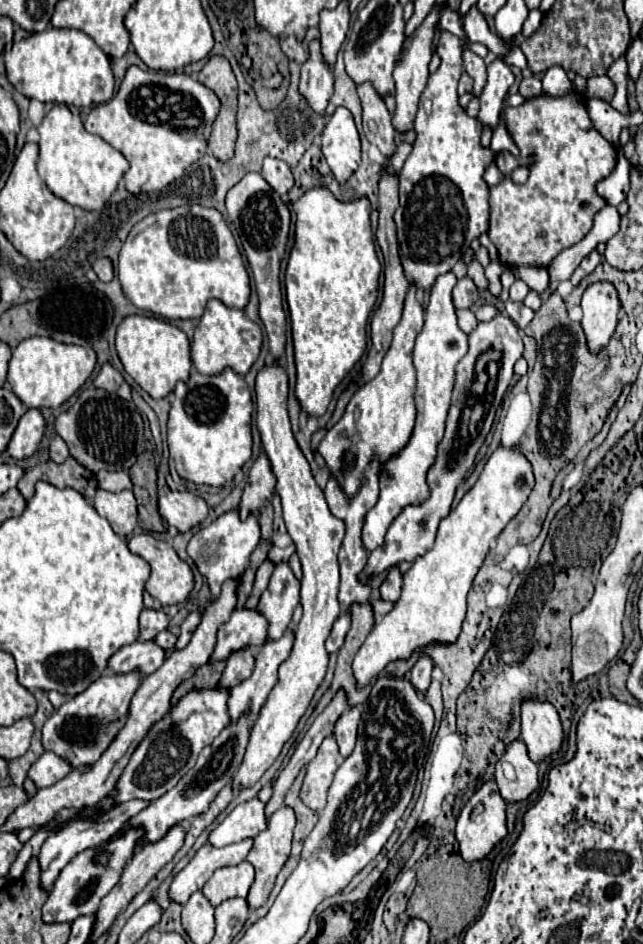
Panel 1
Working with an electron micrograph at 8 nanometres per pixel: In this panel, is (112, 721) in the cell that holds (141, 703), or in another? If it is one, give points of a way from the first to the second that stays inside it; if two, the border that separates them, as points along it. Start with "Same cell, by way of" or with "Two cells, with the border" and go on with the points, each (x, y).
Two cells, with the border (99, 759), (107, 750), (107, 747), (110, 747), (115, 735), (119, 734), (123, 725), (127, 722), (131, 699), (139, 688), (141, 680)

